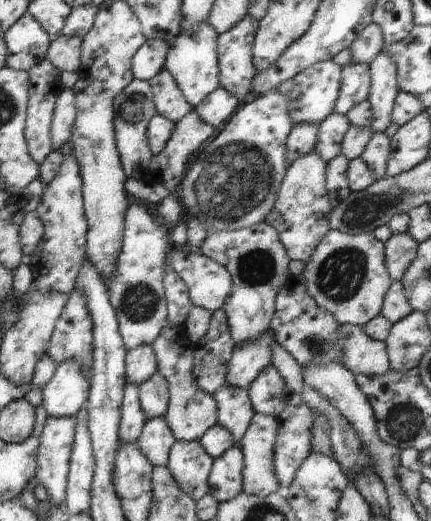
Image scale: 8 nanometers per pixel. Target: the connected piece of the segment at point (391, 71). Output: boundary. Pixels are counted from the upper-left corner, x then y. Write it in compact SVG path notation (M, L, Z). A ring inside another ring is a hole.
M381 51L381 54L370 64L368 101L373 110L373 122L370 126L372 134L385 132L392 123L391 113L399 91L397 68L393 64L393 58L387 52Z

